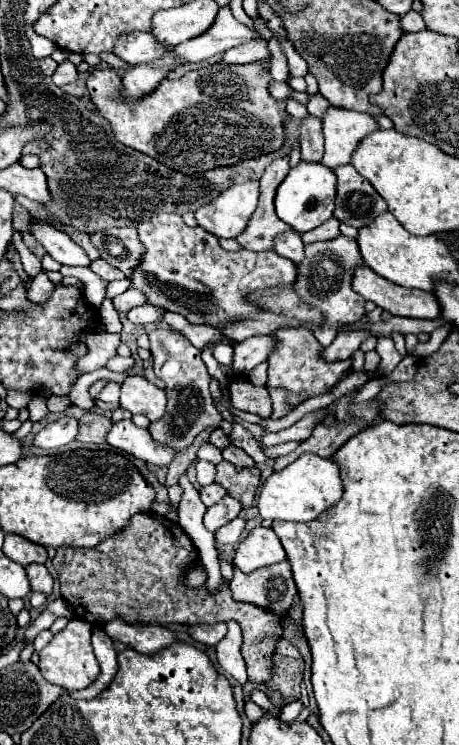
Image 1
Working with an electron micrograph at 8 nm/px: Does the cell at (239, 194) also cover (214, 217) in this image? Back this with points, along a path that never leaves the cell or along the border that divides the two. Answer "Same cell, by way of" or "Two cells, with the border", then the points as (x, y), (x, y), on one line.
Same cell, by way of (227, 210)

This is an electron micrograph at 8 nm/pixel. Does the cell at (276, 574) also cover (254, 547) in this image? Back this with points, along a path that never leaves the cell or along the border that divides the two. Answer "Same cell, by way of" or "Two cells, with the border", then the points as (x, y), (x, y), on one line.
Two cells, with the border (234, 568), (240, 569), (240, 572), (249, 574), (255, 572), (257, 569), (268, 567), (274, 565), (275, 563), (280, 563), (286, 560)

